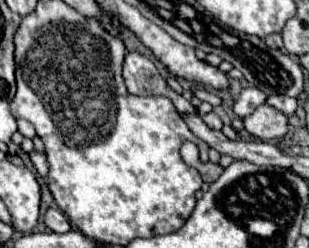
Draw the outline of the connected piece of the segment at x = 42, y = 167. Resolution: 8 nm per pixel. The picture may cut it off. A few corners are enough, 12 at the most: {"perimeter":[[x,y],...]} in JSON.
{"perimeter":[[31,151],[31,161],[41,177],[47,175],[47,159],[39,151]]}

